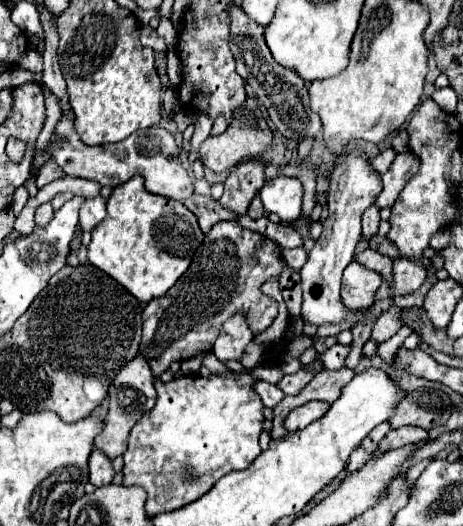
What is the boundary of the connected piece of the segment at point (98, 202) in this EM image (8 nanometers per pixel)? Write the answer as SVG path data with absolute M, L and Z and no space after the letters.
M95 196L95 198L89 198L83 202L81 212L79 212L79 224L85 232L91 232L105 216L107 216L105 200L101 196Z

